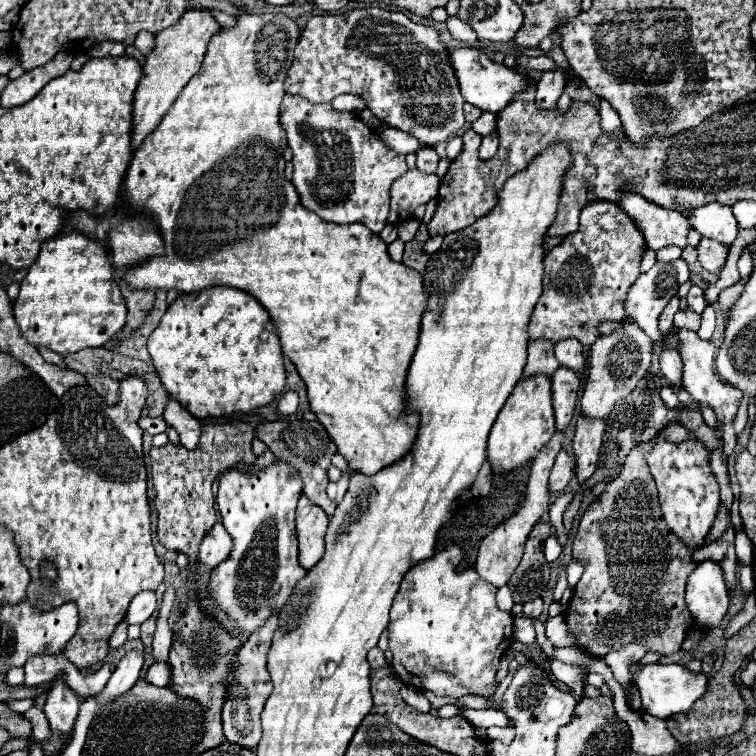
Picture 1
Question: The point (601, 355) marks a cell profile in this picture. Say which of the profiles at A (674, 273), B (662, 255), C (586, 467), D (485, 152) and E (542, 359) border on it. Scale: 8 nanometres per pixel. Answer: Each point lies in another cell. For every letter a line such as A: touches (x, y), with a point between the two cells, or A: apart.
A: touches (641, 327)
B: apart
C: touches (592, 416)
D: apart
E: apart

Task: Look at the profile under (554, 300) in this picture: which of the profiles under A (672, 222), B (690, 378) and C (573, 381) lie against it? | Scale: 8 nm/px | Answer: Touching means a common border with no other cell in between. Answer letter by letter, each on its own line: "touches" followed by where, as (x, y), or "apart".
A: touches (636, 225)
B: apart
C: apart

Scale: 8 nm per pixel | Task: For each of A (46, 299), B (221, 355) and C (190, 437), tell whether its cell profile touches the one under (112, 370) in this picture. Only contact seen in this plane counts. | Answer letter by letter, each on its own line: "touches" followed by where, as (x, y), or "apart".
A: touches (81, 349)
B: touches (160, 378)
C: touches (165, 405)

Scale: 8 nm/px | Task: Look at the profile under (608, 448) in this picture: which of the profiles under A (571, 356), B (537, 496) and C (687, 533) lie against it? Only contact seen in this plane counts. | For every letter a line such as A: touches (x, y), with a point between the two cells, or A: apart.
A: apart
B: apart
C: touches (657, 432)

